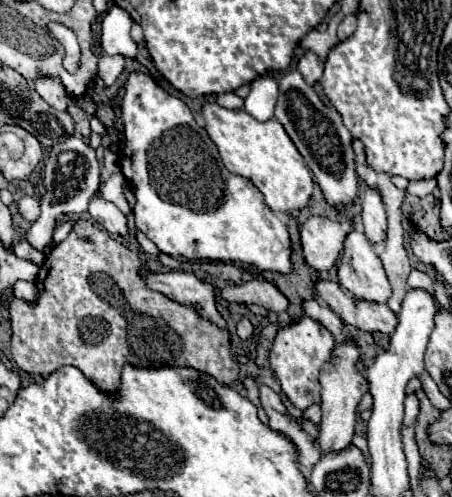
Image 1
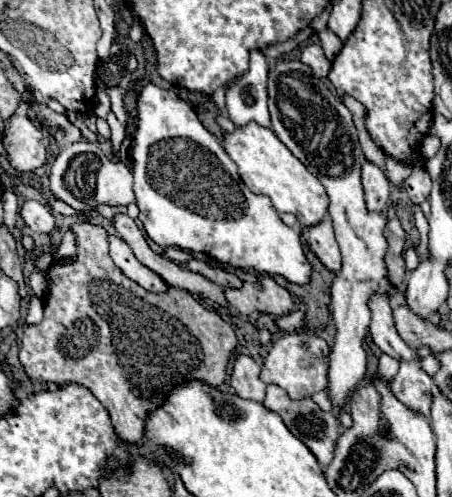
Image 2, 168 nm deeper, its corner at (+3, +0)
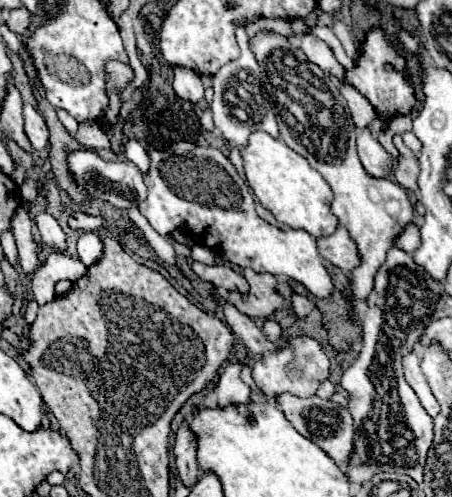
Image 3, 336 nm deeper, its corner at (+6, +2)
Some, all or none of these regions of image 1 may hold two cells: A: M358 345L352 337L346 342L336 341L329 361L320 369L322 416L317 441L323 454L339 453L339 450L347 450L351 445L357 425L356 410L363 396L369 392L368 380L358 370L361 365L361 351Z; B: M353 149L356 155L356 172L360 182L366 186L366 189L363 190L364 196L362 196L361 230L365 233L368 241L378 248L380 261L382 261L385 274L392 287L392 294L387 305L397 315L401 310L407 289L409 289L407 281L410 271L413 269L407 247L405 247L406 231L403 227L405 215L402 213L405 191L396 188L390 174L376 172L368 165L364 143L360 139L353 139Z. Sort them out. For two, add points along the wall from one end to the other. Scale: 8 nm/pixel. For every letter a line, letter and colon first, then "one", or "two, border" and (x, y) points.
A: one
B: two, border (366, 186), (374, 186), (381, 194), (384, 204), (387, 228), (385, 238), (379, 248)

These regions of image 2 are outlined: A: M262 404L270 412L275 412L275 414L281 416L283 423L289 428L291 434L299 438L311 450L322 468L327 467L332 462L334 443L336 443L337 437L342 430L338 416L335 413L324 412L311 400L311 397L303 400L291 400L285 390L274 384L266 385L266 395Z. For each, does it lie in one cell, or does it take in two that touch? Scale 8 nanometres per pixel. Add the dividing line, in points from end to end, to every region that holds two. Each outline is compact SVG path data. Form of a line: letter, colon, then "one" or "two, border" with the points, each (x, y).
A: one

